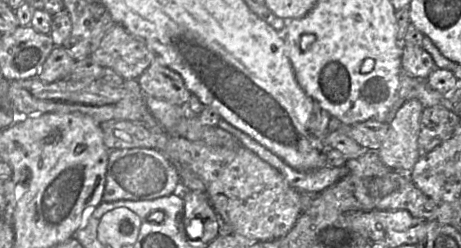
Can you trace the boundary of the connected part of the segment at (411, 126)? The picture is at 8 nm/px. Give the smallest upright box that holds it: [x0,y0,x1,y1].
[378,99,422,173]

